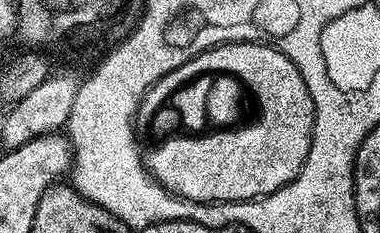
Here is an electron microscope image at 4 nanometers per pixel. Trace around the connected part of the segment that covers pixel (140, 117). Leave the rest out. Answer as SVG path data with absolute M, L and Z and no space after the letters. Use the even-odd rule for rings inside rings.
M231 41L226 44L217 45L212 49L208 49L205 52L199 53L194 59L188 60L182 65L182 67L176 68L172 72L168 72L166 75L162 75L162 79L158 79L158 83L154 83L146 91L146 95L142 99L140 104L140 110L136 112L135 126L137 130L144 131L144 128L148 129L150 122L154 119L155 113L162 107L167 106L171 97L179 88L188 84L191 80L202 75L219 75L226 74L231 75L240 80L242 85L252 94L255 95L258 107L260 110L256 113L256 118L253 119L252 125L244 125L241 129L239 127L224 127L219 131L212 131L216 133L205 132L203 135L168 135L165 136L162 141L158 142L152 150L143 154L142 160L149 173L155 177L156 181L160 185L166 187L176 197L185 197L191 201L215 201L217 203L222 201L255 201L257 197L269 197L274 191L281 189L286 183L290 183L298 175L298 171L306 163L306 155L310 151L310 143L312 142L313 135L313 119L316 117L316 108L314 107L313 99L310 98L309 88L306 87L305 80L302 79L301 72L298 71L297 65L285 53L272 47L265 42L255 41Z

